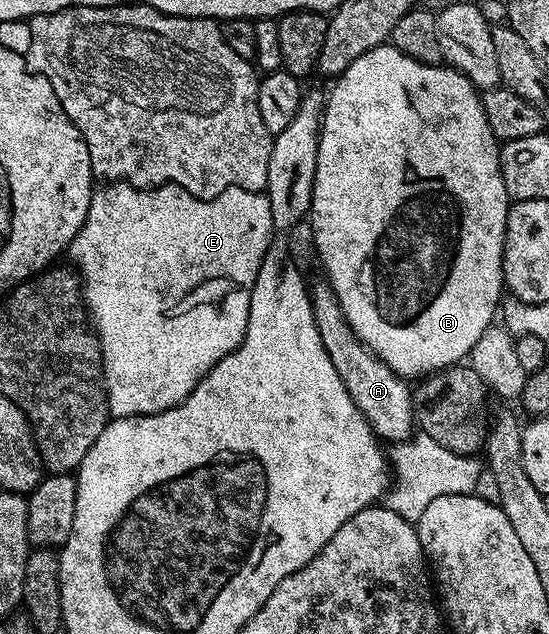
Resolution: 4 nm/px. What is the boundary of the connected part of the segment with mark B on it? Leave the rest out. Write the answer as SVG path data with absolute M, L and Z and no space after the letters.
M384 44L373 48L369 52L365 52L357 60L353 60L353 64L349 64L349 68L345 68L345 72L334 79L335 86L325 98L323 108L323 120L319 131L319 151L317 152L317 172L315 173L315 183L313 184L313 200L311 201L311 212L309 221L313 232L315 233L314 253L319 253L319 258L323 261L323 270L326 281L331 283L333 292L337 292L337 300L341 304L341 312L345 312L345 320L349 320L349 324L353 328L353 332L357 337L374 352L378 358L385 360L385 364L389 364L389 368L393 368L393 372L397 372L401 377L408 380L419 380L424 376L435 373L436 370L445 370L449 366L462 363L464 359L470 355L473 344L477 344L477 339L481 337L481 332L485 332L485 328L493 325L494 316L497 314L497 307L500 305L501 297L505 287L503 285L503 233L505 232L505 224L507 223L507 208L509 199L507 189L503 183L501 176L501 168L499 167L500 147L497 140L493 136L493 132L489 128L489 120L485 120L485 112L483 111L483 99L480 91L474 86L464 74L459 73L454 68L448 68L446 65L427 66L424 62L413 60L409 56L405 56L397 47L390 44Z

